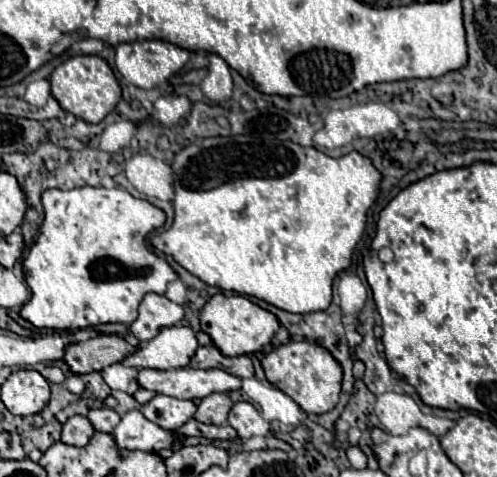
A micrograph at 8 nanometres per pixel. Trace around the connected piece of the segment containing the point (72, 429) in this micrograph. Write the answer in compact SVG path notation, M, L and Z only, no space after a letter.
M72 416L64 424L60 440L70 446L86 446L92 434L94 434L94 428L86 416Z

